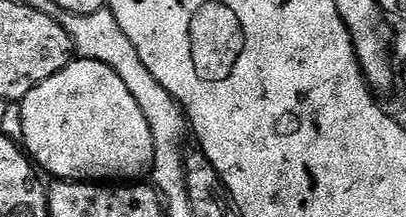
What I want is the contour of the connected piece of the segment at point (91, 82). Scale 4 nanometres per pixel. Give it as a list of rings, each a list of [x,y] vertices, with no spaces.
[[[81,58],[71,59],[64,70],[60,70],[52,78],[48,78],[44,82],[40,82],[40,86],[36,86],[36,90],[32,90],[20,102],[22,108],[22,140],[25,151],[32,157],[33,163],[37,165],[43,173],[51,172],[54,178],[58,180],[84,180],[87,182],[106,182],[113,178],[118,182],[134,182],[151,171],[154,163],[154,139],[152,138],[152,130],[148,126],[148,118],[144,118],[144,110],[140,110],[140,106],[136,102],[136,98],[132,98],[132,94],[128,92],[128,86],[124,86],[124,82],[120,78],[120,74],[116,74],[108,66],[101,64],[96,60],[84,60]]]

